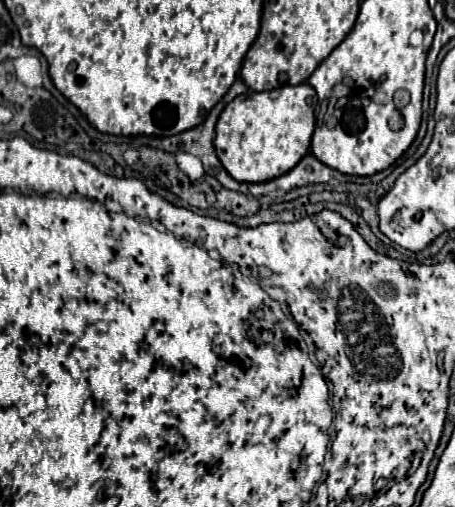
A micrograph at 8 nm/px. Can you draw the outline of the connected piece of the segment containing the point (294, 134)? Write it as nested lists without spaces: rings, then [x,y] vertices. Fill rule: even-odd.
[[[309,83],[279,85],[271,91],[245,91],[219,115],[215,153],[229,175],[245,183],[263,183],[291,171],[307,153],[315,129],[315,89]]]

